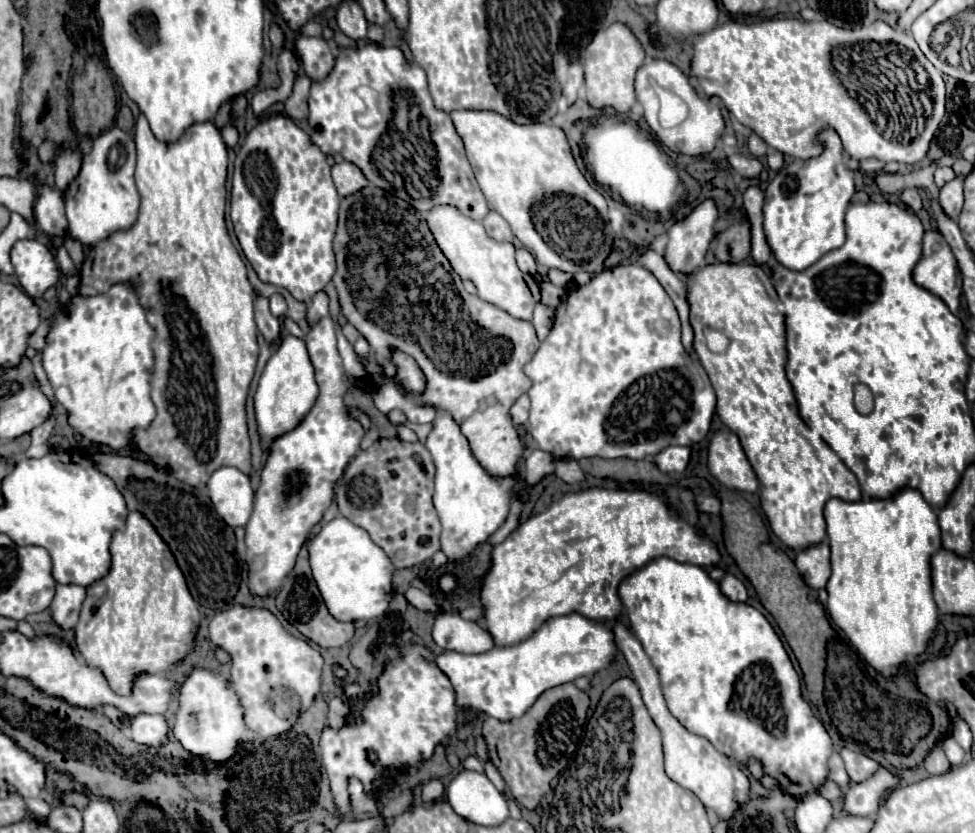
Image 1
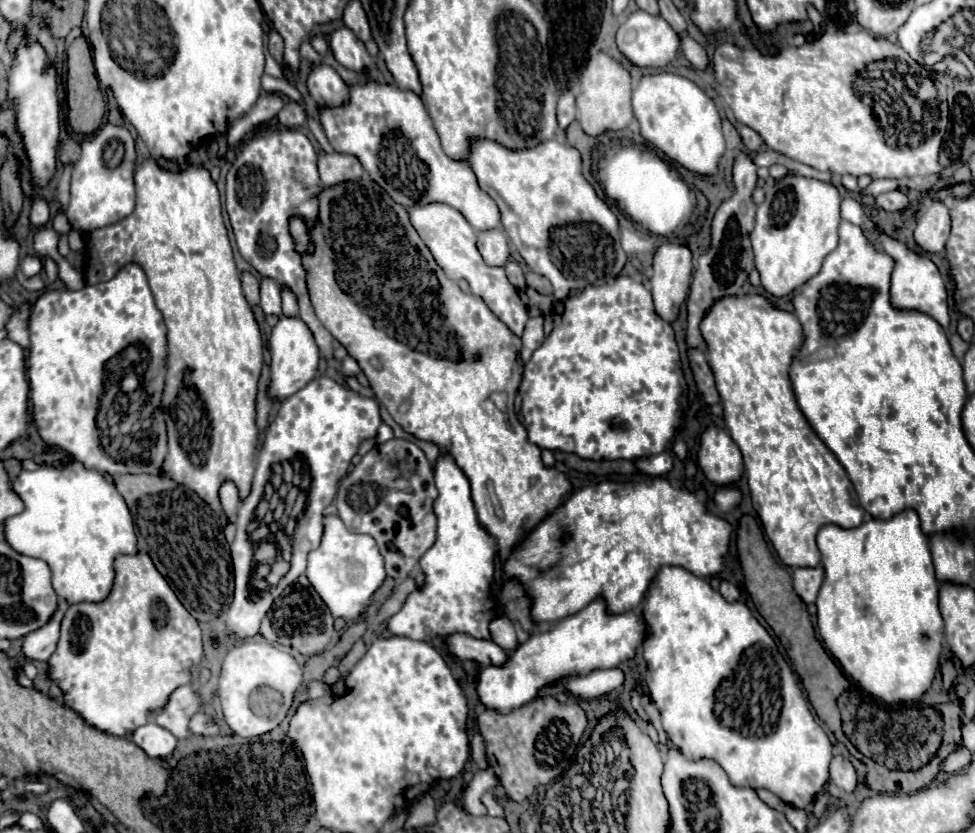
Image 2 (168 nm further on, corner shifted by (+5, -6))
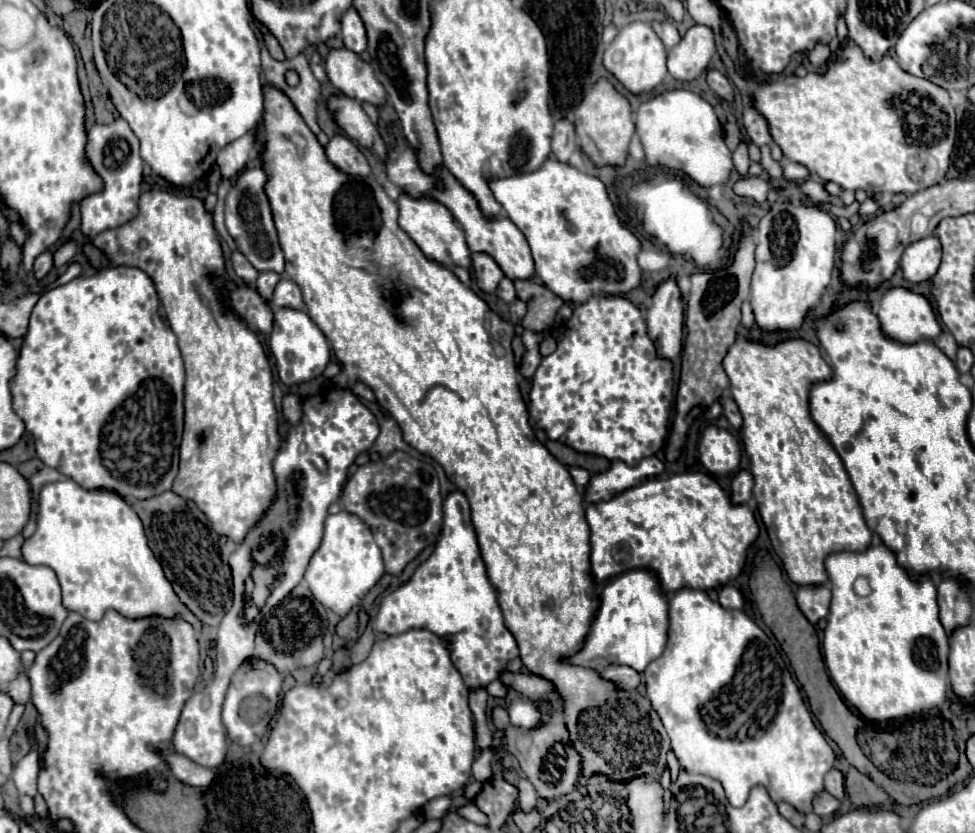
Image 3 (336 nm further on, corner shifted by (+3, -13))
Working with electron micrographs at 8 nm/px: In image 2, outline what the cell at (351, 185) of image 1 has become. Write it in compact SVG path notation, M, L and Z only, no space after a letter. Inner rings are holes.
M320 153L318 155L320 181L330 187L342 181L356 181L362 177L362 165L354 155L344 153Z

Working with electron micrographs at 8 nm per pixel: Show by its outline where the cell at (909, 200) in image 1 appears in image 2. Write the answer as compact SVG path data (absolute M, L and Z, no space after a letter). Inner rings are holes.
M888 191L888 193L882 193L876 197L876 205L882 207L884 211L902 211L910 203L902 191Z

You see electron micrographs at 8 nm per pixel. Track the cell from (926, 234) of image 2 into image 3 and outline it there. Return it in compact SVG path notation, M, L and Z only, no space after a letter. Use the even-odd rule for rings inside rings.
M928 236L918 242L912 242L900 260L904 278L910 282L922 282L936 274L942 260L942 244L938 238Z

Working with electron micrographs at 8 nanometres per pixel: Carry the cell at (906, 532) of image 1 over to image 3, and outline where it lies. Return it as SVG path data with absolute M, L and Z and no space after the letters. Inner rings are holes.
M878 544L878 546L868 546L866 550L862 552L834 552L826 558L826 572L828 572L828 580L830 580L830 590L832 590L832 602L830 602L830 614L828 614L828 624L826 624L826 630L824 630L824 660L826 660L826 668L828 668L828 674L832 678L832 682L836 684L838 692L844 696L846 704L856 708L866 721L877 722L880 724L887 724L894 720L903 720L904 716L907 718L915 718L928 712L930 708L940 708L944 704L944 700L947 698L948 690L948 636L946 636L946 630L938 618L938 604L936 604L936 586L932 582L932 578L928 574L922 574L918 580L912 580L912 576L902 568L898 566L898 560L896 560L896 554L884 546L884 544ZM858 576L868 576L870 578L870 586L872 586L872 594L862 598L858 594L854 594L854 580Z

